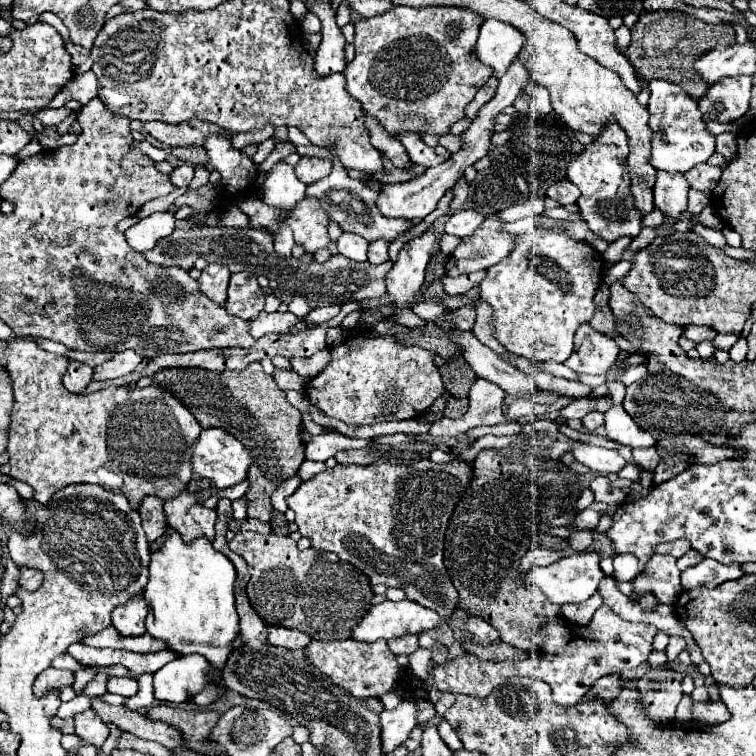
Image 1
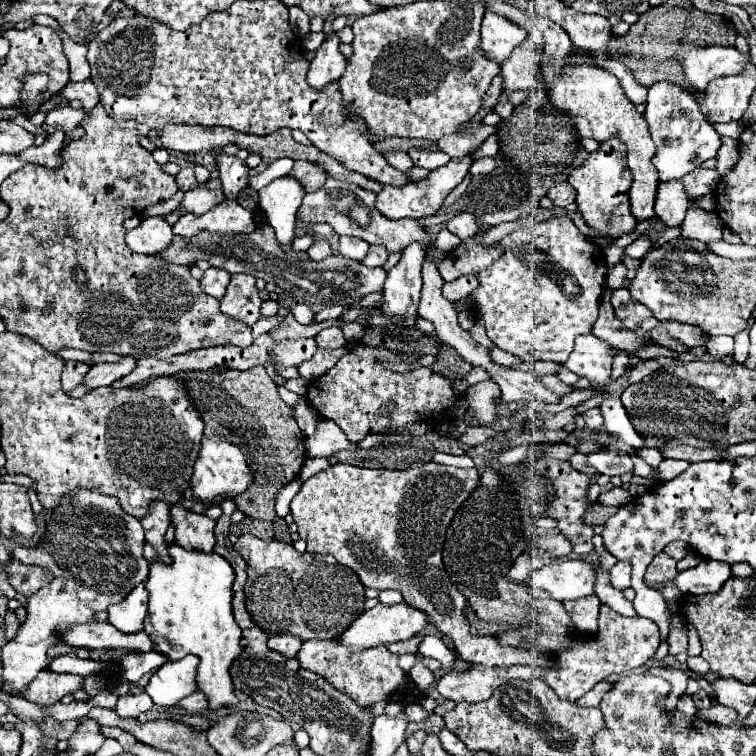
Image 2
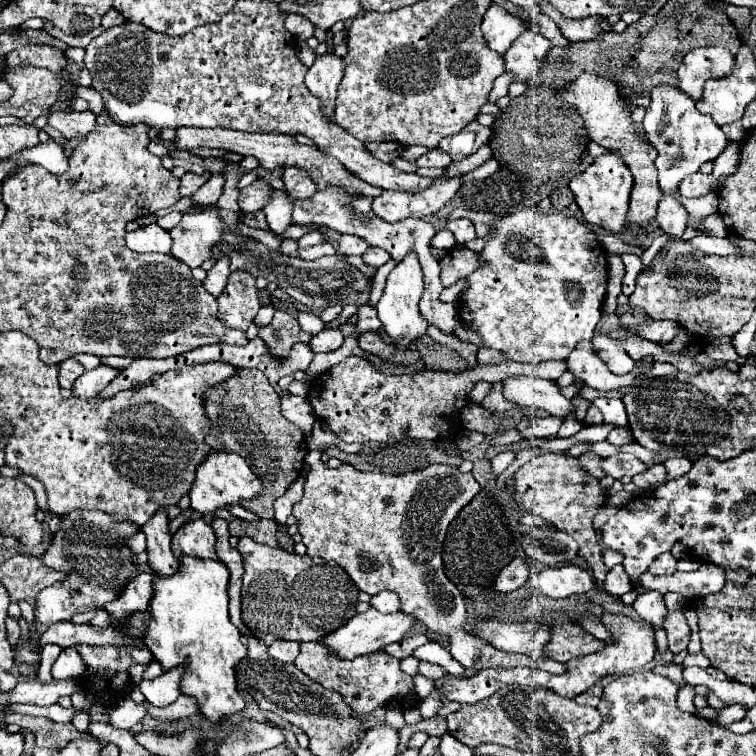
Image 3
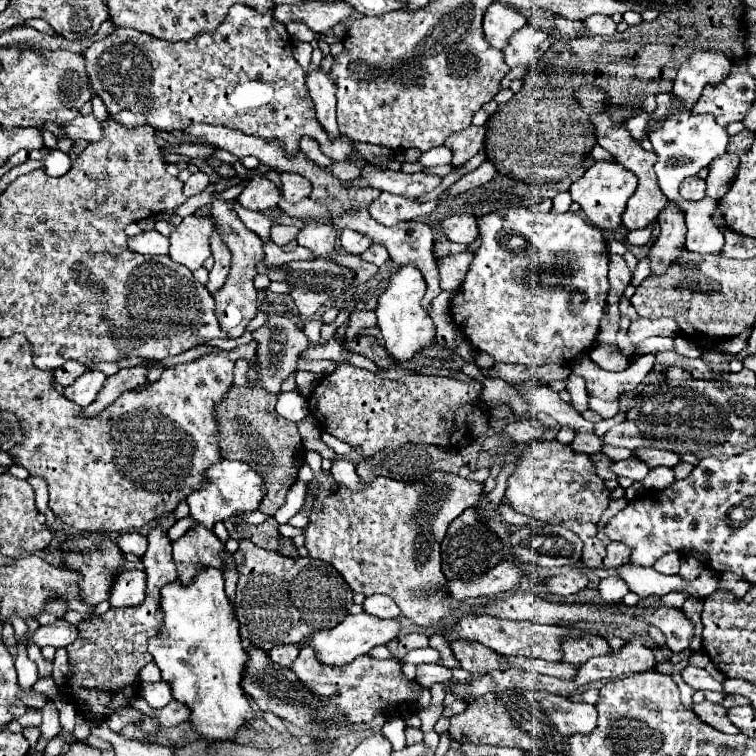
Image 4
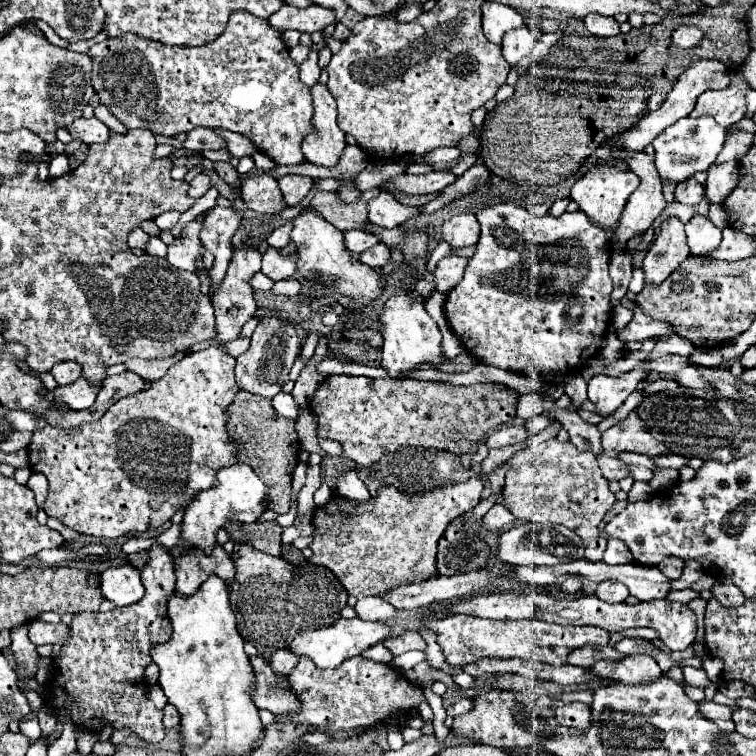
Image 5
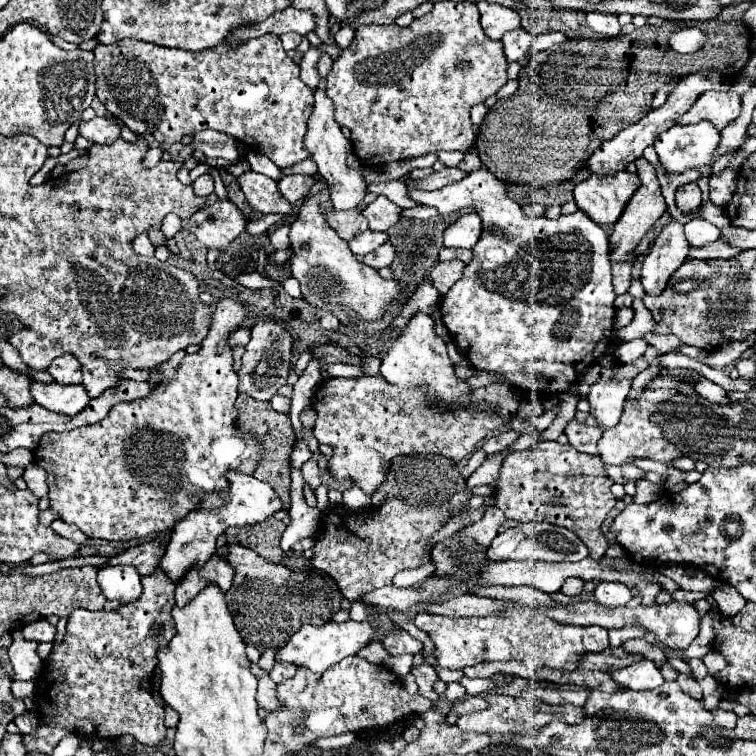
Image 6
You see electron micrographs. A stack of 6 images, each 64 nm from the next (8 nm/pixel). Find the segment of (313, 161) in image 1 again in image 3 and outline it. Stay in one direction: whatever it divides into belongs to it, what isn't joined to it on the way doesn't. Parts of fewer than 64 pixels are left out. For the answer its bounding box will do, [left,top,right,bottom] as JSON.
[282,168,316,200]

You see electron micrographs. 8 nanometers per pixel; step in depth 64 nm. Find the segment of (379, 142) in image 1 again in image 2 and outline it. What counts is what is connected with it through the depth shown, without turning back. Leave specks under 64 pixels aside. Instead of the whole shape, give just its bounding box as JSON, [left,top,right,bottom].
[386,152,414,172]

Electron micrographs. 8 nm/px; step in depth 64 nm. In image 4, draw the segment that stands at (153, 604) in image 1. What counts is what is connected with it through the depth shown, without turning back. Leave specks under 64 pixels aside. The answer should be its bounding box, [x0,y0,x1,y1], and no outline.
[148,568,256,742]

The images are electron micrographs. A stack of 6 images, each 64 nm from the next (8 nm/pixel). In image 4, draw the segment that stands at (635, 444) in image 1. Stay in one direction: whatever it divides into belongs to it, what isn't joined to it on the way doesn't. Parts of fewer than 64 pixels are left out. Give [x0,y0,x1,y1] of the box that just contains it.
[588,398,618,418]

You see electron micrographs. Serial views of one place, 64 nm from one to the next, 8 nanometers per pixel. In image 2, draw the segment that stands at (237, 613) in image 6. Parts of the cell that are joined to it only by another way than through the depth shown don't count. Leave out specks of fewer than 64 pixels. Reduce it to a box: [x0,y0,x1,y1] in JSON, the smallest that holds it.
[234,534,364,640]

